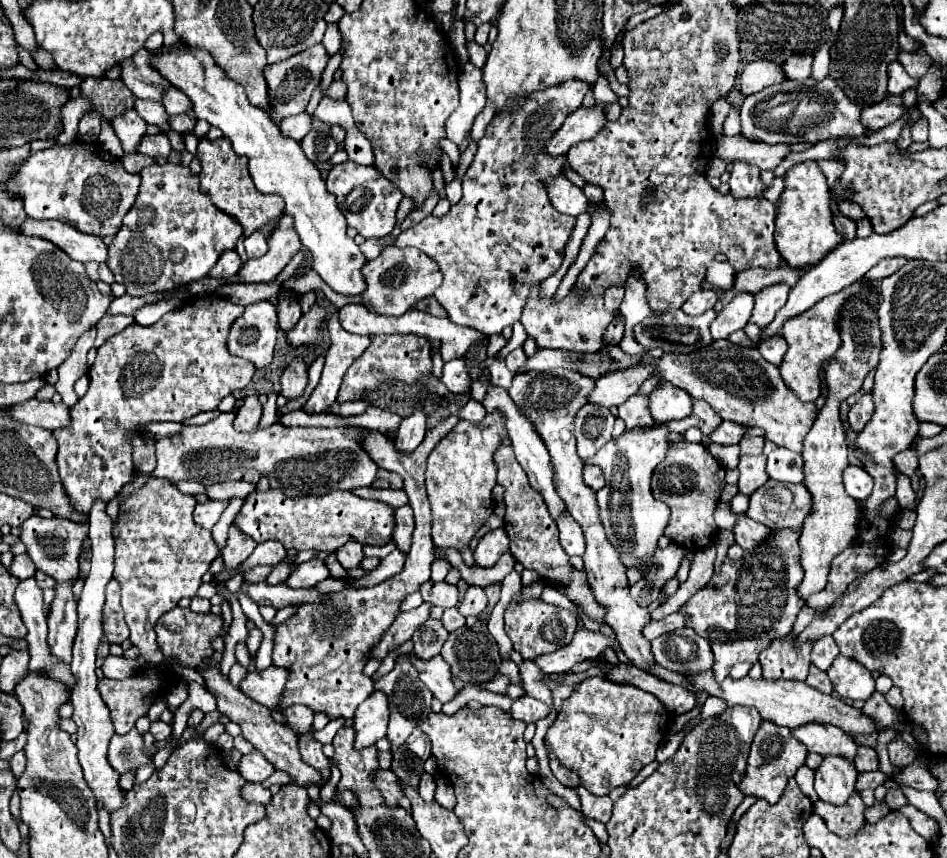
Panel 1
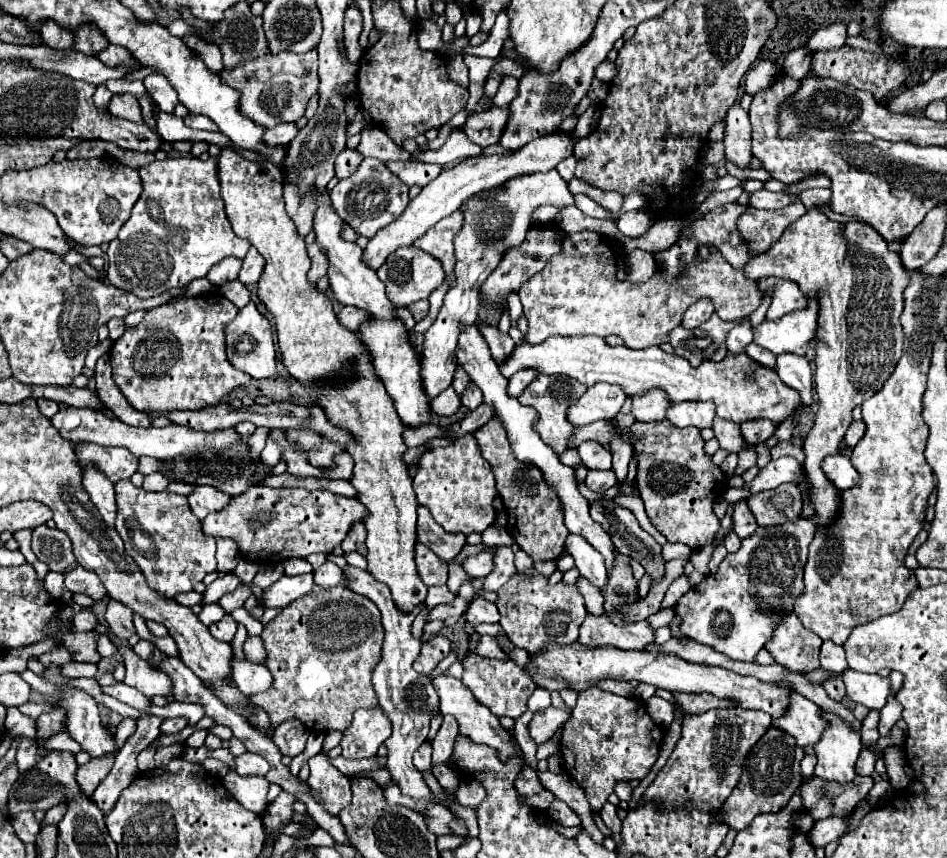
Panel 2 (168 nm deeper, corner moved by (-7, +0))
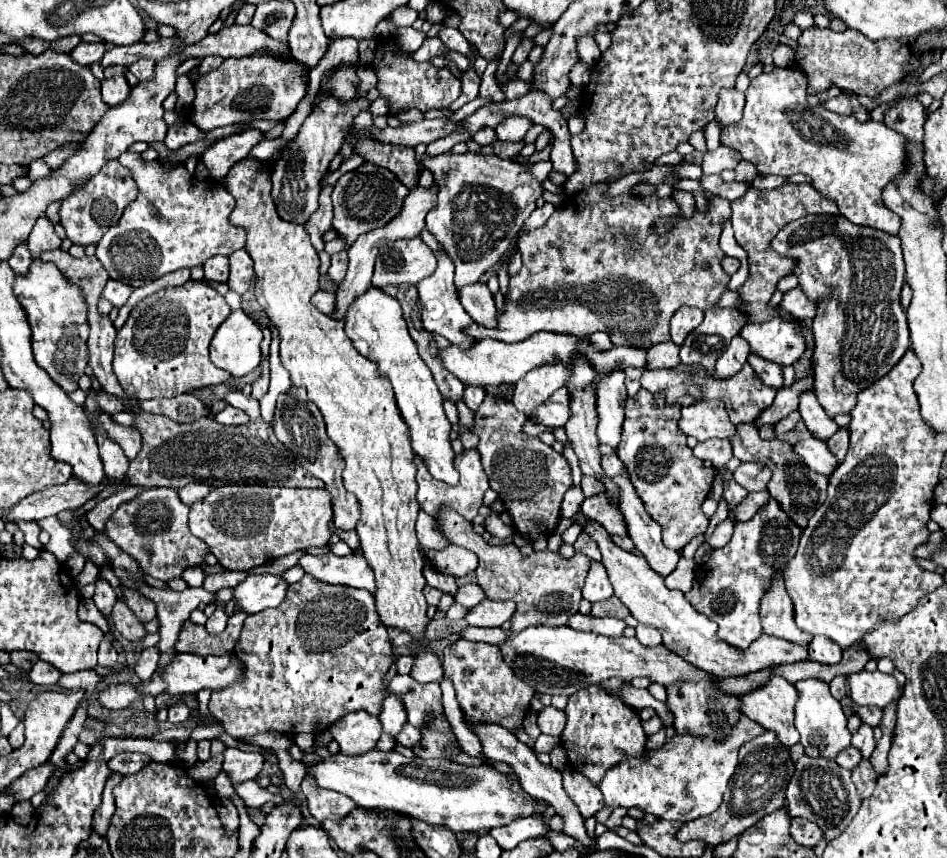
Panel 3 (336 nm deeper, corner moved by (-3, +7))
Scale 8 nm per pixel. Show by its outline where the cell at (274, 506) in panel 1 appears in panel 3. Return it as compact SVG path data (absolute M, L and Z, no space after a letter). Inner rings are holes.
M233 484L233 486L219 486L211 488L211 492L191 504L189 512L189 530L193 536L203 540L207 548L217 556L219 564L227 570L251 570L265 564L269 558L281 558L297 550L325 546L329 542L331 530L331 500L327 490L315 488L269 488L269 486L247 486L247 484Z

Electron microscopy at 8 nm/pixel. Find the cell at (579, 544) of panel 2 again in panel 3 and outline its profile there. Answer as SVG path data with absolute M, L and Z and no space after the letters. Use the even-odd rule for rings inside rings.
M593 562L589 576L587 576L587 582L583 586L583 598L589 600L591 604L595 604L595 602L601 602L601 600L609 600L611 596L613 596L613 588L611 588L611 582L607 578L603 564Z

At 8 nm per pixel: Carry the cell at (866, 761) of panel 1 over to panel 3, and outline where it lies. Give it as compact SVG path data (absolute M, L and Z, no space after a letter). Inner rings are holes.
M851 746L851 748L845 748L843 752L837 754L835 762L837 762L841 768L853 770L853 768L857 768L859 762L861 762L861 752L859 752L857 748L853 748L853 746Z

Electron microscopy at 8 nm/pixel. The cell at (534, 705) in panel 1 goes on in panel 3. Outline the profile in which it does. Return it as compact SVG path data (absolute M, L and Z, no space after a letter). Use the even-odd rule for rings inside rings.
M547 706L541 714L539 714L539 728L543 734L549 734L549 736L561 736L563 734L563 728L565 728L565 712L561 710L555 710L553 706Z

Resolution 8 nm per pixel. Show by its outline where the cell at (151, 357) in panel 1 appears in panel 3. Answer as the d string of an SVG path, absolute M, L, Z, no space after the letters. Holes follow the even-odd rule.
M197 280L159 290L137 302L115 338L113 370L127 396L135 400L173 398L229 380L229 372L215 368L209 360L209 342L229 314L225 298Z

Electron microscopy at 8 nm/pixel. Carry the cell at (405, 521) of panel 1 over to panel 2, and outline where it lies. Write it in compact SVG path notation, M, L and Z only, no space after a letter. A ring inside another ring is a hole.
M421 541L415 543L415 565L419 571L421 581L431 585L443 585L447 583L447 563L441 561L429 547L425 547Z

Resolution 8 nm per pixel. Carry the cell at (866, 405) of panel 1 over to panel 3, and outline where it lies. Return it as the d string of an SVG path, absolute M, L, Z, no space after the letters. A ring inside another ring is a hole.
M841 428L841 430L827 442L827 446L829 446L829 450L835 454L837 464L843 464L845 454L847 454L847 448L849 448L849 436L847 436L847 430Z

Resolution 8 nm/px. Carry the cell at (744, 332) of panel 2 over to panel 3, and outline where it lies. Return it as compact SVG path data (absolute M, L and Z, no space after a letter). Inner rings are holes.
M735 336L735 340L731 340L729 348L717 360L717 366L713 370L713 376L717 380L725 380L725 378L735 376L743 368L743 364L747 362L747 356L749 356L747 342L741 336Z

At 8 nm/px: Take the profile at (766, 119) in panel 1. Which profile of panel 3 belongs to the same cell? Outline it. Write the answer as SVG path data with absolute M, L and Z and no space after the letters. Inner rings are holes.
M843 92L841 96L837 96L833 100L827 100L825 108L833 110L833 112L839 112L839 114L855 116L859 122L867 122L869 120L869 112L859 104L857 96L851 94L851 92Z

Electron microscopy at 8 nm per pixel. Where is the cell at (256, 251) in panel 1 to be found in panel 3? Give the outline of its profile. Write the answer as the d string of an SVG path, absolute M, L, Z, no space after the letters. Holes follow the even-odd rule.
M237 250L229 256L229 264L231 264L231 274L227 284L231 290L243 296L253 282L253 260L247 254L247 250Z

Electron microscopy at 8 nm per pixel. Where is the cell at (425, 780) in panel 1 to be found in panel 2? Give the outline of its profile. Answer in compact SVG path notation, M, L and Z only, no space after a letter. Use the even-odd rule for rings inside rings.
M423 743L419 747L419 751L415 751L415 759L413 759L415 767L419 771L427 771L431 773L431 743Z

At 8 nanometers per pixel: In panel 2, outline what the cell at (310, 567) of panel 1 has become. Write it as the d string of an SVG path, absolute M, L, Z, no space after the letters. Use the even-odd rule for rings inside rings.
M303 573L303 575L283 575L277 583L273 583L269 589L263 591L263 605L265 607L287 607L295 599L311 593L315 581L313 573Z

